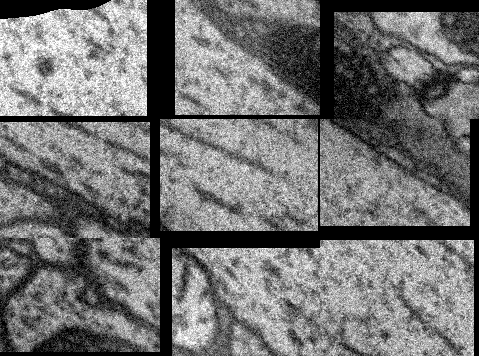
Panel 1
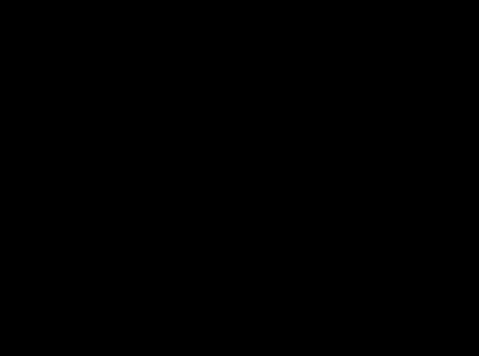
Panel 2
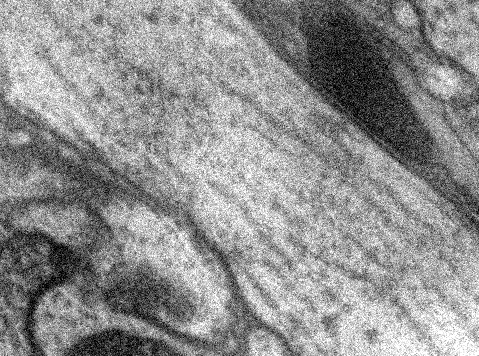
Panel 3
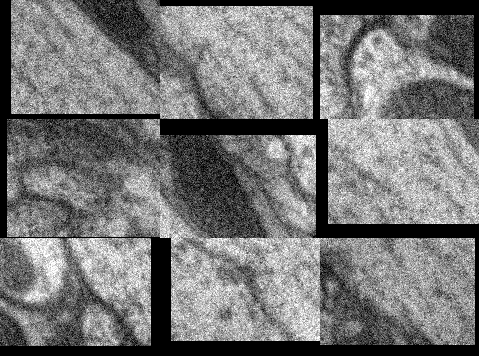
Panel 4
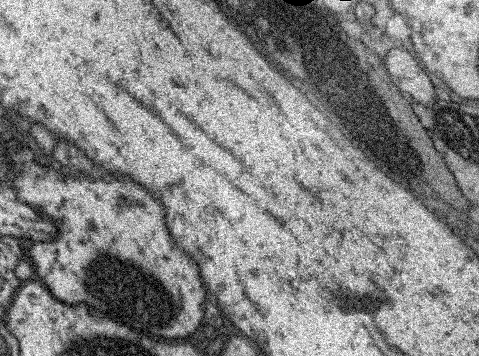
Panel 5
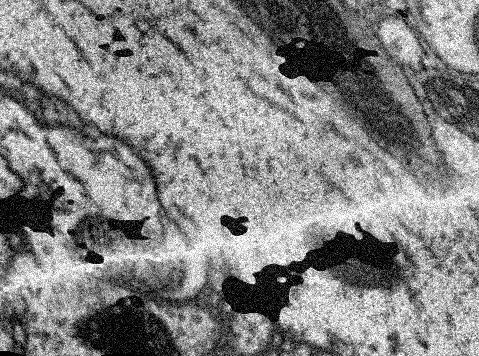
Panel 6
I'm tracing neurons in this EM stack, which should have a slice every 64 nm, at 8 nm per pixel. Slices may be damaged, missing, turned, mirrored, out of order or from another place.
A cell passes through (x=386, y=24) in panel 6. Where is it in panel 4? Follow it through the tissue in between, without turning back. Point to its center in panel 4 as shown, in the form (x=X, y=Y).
(x=293, y=211)

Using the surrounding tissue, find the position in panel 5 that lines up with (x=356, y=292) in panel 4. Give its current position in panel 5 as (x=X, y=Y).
(x=1, y=100)

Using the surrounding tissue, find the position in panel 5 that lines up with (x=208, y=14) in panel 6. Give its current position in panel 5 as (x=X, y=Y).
(x=211, y=44)

